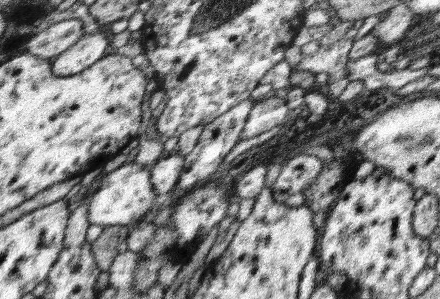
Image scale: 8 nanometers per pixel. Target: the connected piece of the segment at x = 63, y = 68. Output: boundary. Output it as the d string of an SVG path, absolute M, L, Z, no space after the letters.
M102 32L85 34L67 50L59 53L50 67L55 76L76 75L95 64L109 51L109 42Z

